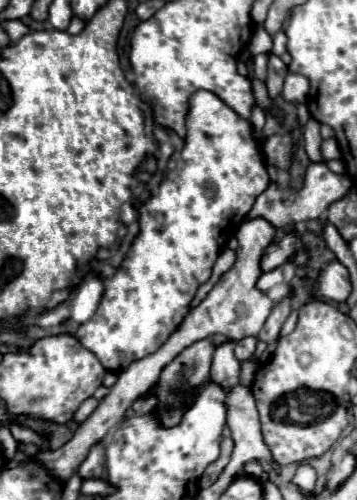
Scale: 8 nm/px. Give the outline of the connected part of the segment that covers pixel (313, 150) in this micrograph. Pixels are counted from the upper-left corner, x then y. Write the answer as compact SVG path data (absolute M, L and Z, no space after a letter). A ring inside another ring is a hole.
M309 118L307 120L307 124L305 124L305 128L303 128L303 138L305 138L305 150L307 150L307 154L309 154L309 158L313 160L313 162L321 162L323 160L323 156L321 156L321 150L319 150L319 146L321 146L321 134L319 134L319 122L315 120L315 118Z

